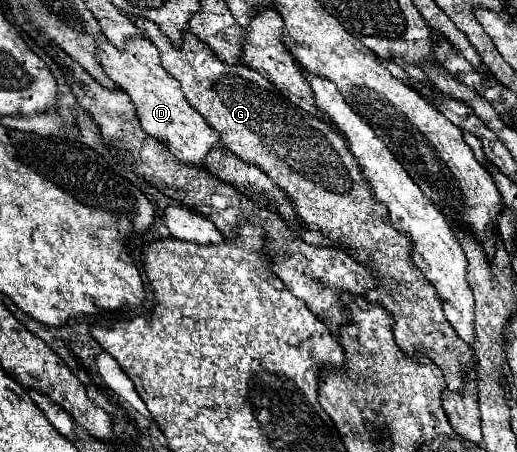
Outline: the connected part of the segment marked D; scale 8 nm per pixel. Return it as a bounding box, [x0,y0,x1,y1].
[95,34,219,168]

